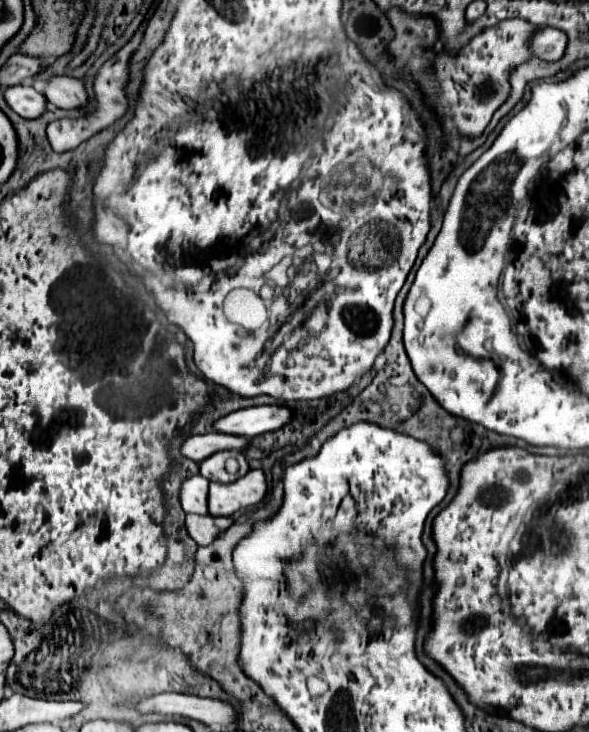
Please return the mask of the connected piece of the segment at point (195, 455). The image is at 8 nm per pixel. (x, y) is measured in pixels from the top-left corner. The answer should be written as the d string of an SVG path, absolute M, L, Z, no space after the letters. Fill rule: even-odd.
M206 433L206 435L190 435L182 447L180 453L182 457L200 463L202 459L210 457L216 451L224 449L238 449L242 451L248 445L248 439L236 437L236 435L224 435L224 433Z

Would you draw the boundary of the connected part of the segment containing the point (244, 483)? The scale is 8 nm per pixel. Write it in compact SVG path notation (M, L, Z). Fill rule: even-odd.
M250 469L232 483L210 483L208 511L214 517L232 517L238 509L256 505L266 495L266 479L260 469Z

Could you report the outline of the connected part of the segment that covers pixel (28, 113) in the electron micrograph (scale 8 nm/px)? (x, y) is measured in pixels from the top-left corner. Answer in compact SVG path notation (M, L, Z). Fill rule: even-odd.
M22 85L8 87L4 91L4 101L8 103L8 107L14 113L18 113L24 119L40 117L44 113L44 107L46 107L46 99L42 93L38 93L32 87L22 87Z

